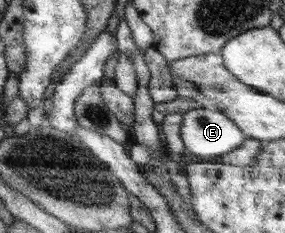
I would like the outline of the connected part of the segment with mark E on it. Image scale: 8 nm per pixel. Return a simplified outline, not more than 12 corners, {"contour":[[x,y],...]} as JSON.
{"contour":[[205,104],[182,113],[185,148],[202,161],[238,149],[246,135]]}

